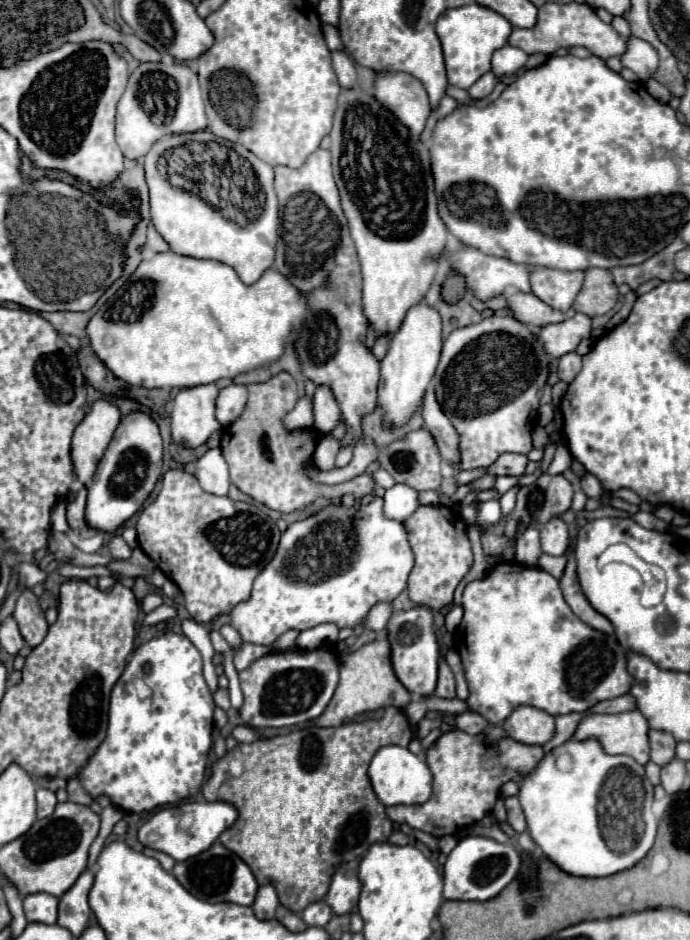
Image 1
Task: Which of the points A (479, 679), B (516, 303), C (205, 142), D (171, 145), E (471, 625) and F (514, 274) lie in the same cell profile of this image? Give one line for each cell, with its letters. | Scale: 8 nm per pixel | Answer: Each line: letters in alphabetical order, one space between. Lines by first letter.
A E
B
C D
F

